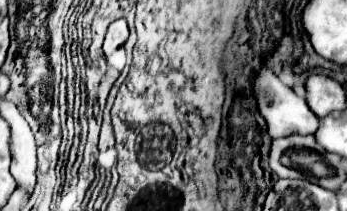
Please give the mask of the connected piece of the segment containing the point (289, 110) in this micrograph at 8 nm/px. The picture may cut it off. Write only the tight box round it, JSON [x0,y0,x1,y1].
[253,67,321,139]

